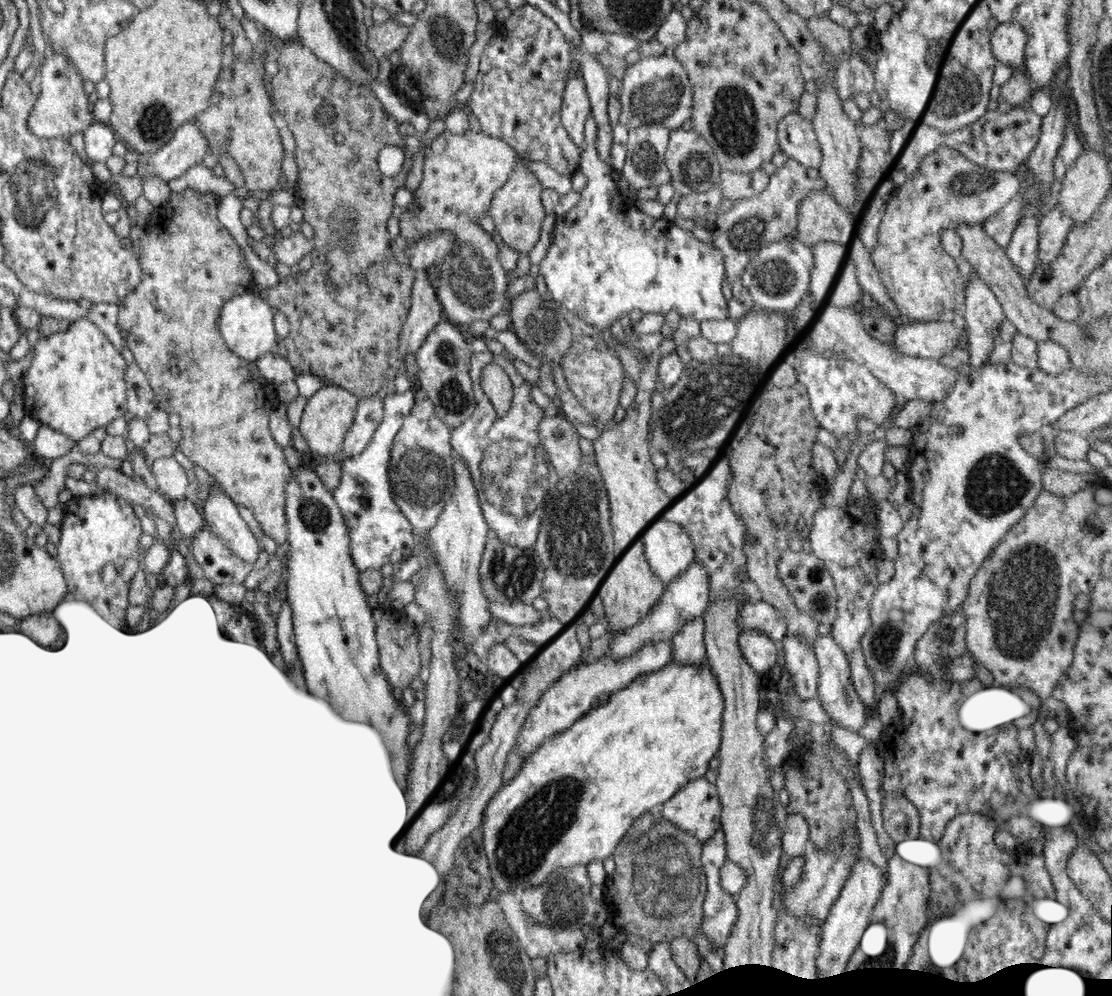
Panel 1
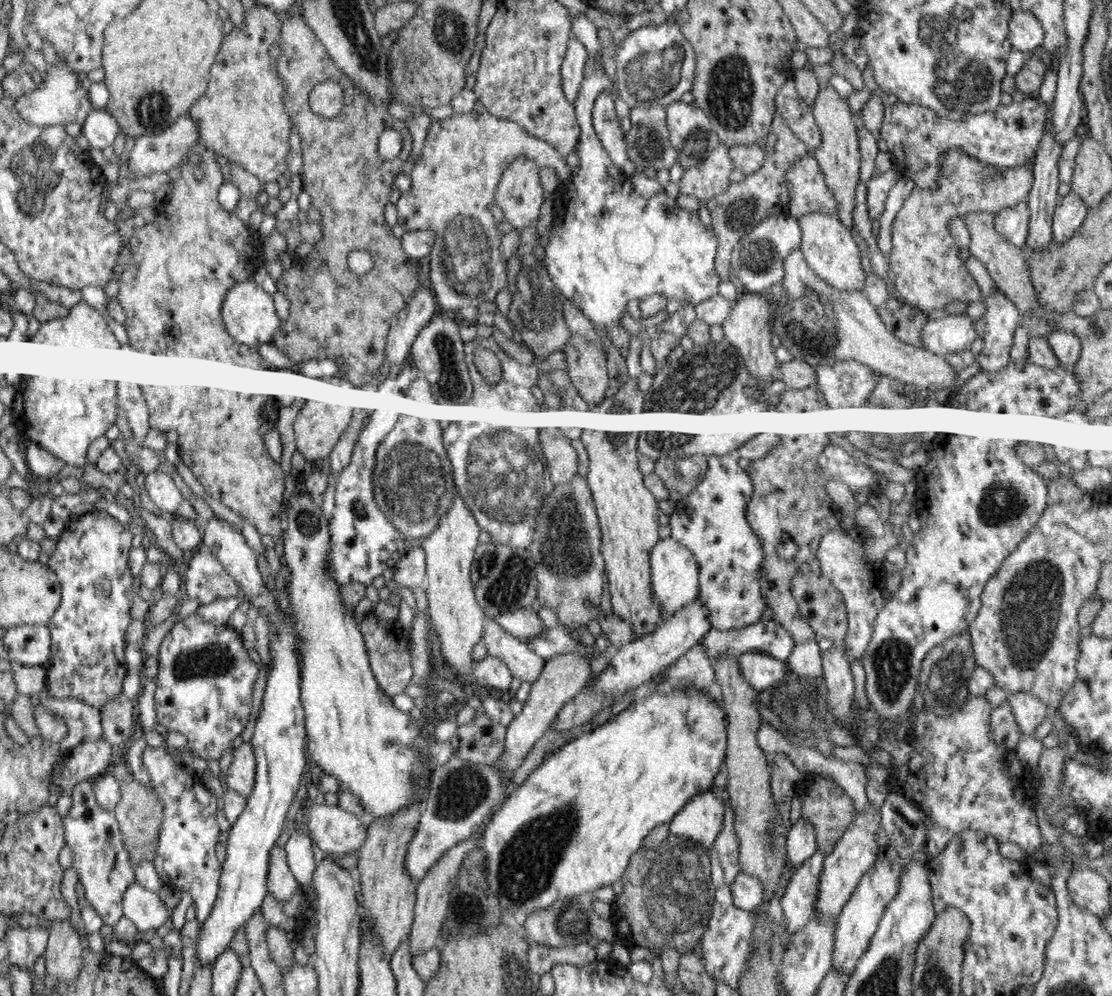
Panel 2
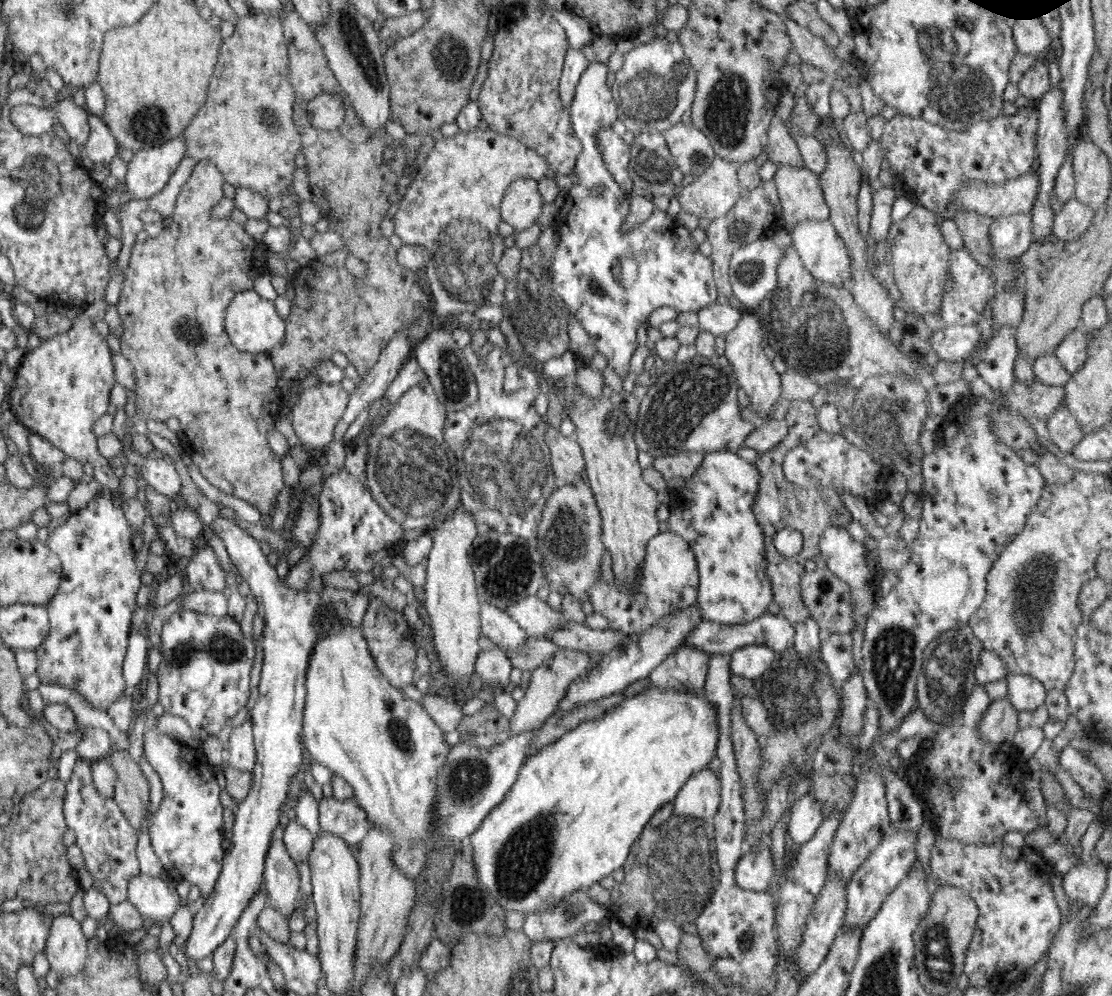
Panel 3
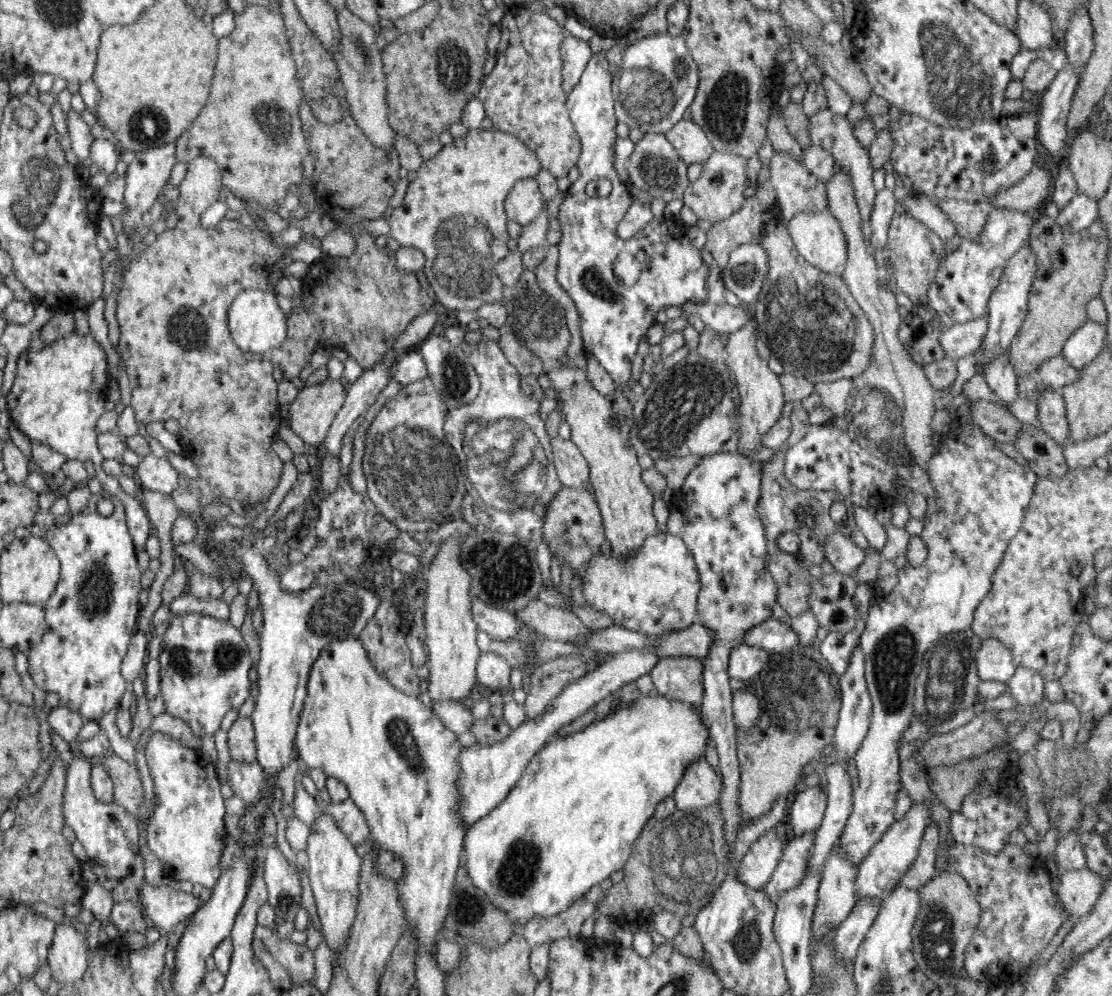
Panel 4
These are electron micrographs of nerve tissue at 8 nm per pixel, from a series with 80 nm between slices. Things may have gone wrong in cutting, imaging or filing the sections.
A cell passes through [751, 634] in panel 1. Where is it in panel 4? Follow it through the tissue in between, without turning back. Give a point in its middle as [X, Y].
[746, 661]

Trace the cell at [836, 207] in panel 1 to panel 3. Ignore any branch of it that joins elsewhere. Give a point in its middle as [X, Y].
[801, 192]

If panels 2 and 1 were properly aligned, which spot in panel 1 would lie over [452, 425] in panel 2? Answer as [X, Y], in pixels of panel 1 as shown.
[460, 424]

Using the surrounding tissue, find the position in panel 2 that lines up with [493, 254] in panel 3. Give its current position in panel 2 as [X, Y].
[494, 243]

